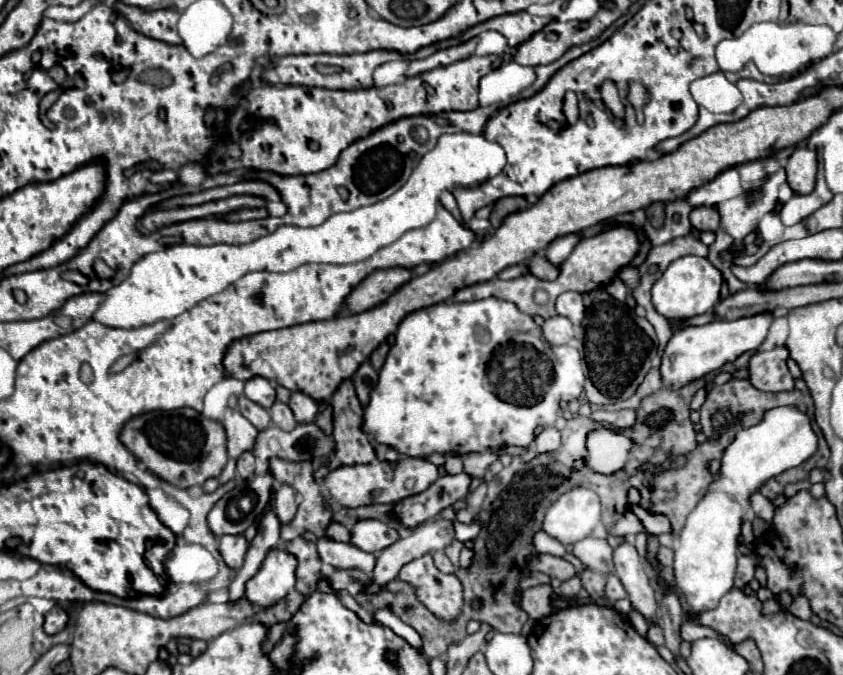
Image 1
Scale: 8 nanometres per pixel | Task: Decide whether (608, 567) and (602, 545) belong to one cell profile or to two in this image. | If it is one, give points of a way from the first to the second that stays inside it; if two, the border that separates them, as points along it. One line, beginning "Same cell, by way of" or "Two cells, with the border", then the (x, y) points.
Same cell, by way of (607, 556)

